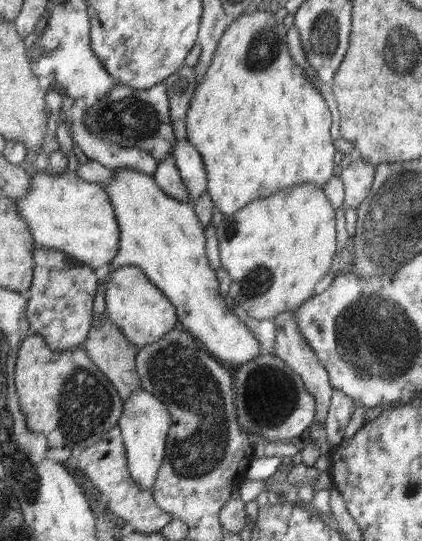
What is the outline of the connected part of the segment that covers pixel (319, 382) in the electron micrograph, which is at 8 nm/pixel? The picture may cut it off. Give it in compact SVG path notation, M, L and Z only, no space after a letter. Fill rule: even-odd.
M295 310L282 311L276 315L273 320L275 324L275 342L274 355L280 357L299 377L301 377L304 387L314 397L316 405L316 419L319 422L325 422L332 398L333 386L329 380L328 371L317 357L317 354L311 349L307 340L301 335L295 317Z

